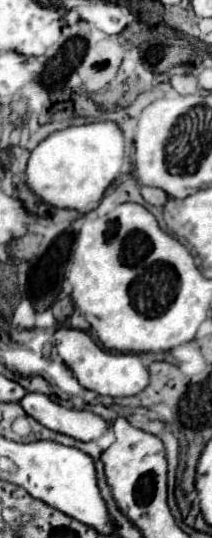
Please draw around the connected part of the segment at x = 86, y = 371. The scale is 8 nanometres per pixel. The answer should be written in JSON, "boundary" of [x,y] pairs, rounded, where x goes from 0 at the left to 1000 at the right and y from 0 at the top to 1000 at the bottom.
{"boundary":[[[274,612],[255,619],[274,641],[264,652],[292,664],[292,671],[340,686],[340,693],[368,701],[377,716],[434,727],[472,727],[472,734],[519,734],[519,738],[613,738],[651,727],[670,727],[698,716],[698,690],[670,678],[660,664],[632,656],[528,656],[481,645],[462,645],[415,619],[368,615],[368,612]]]}

